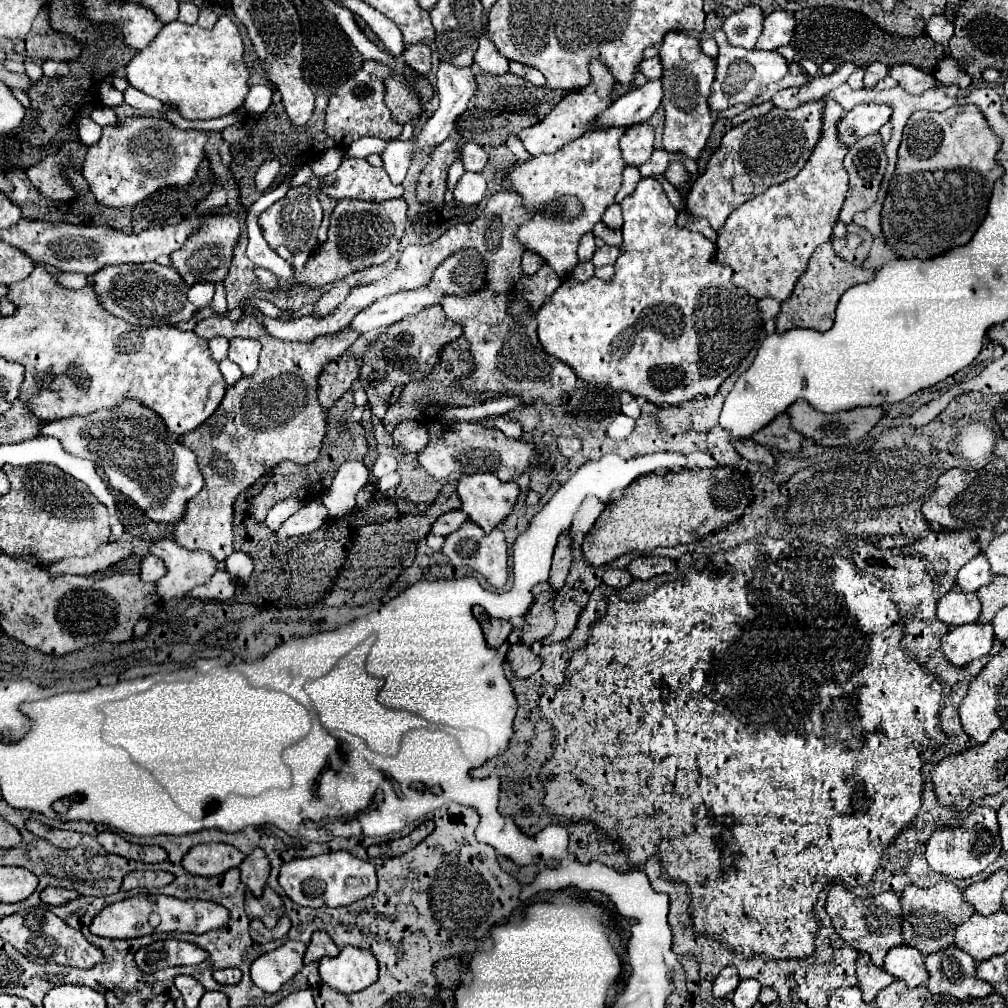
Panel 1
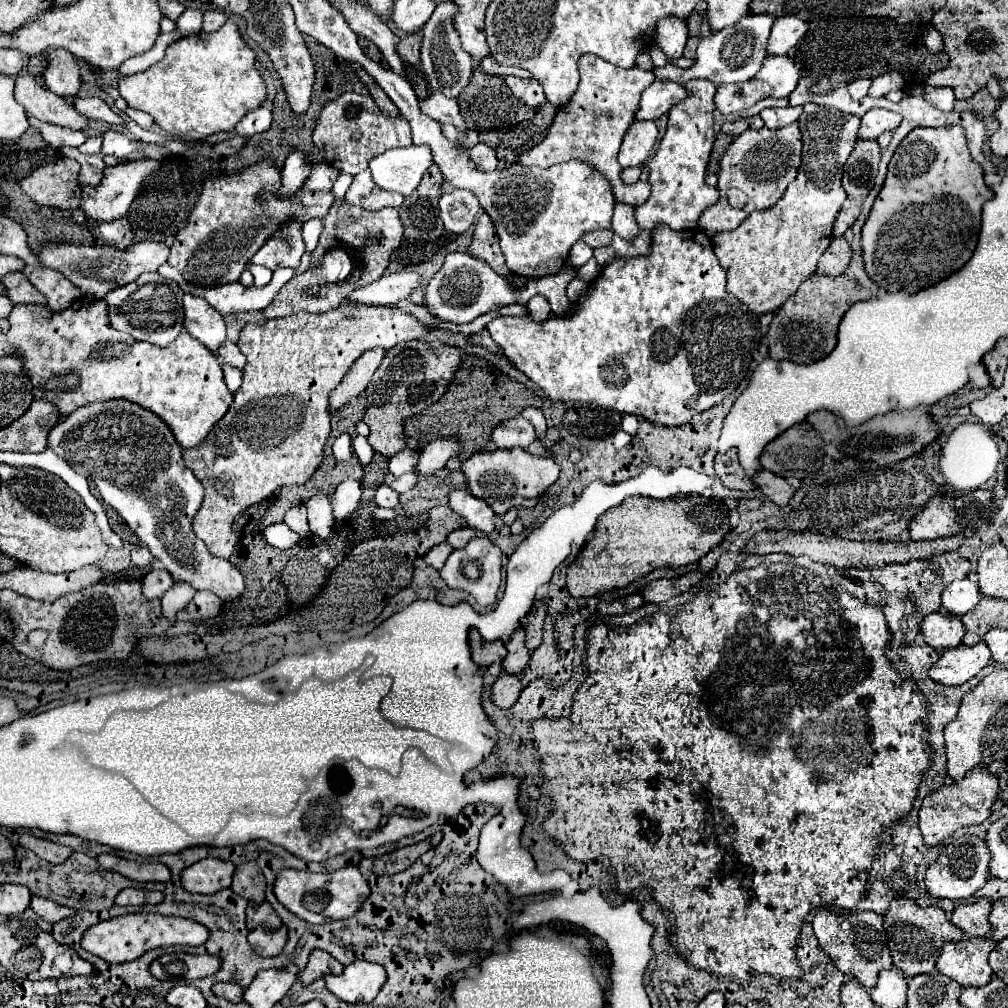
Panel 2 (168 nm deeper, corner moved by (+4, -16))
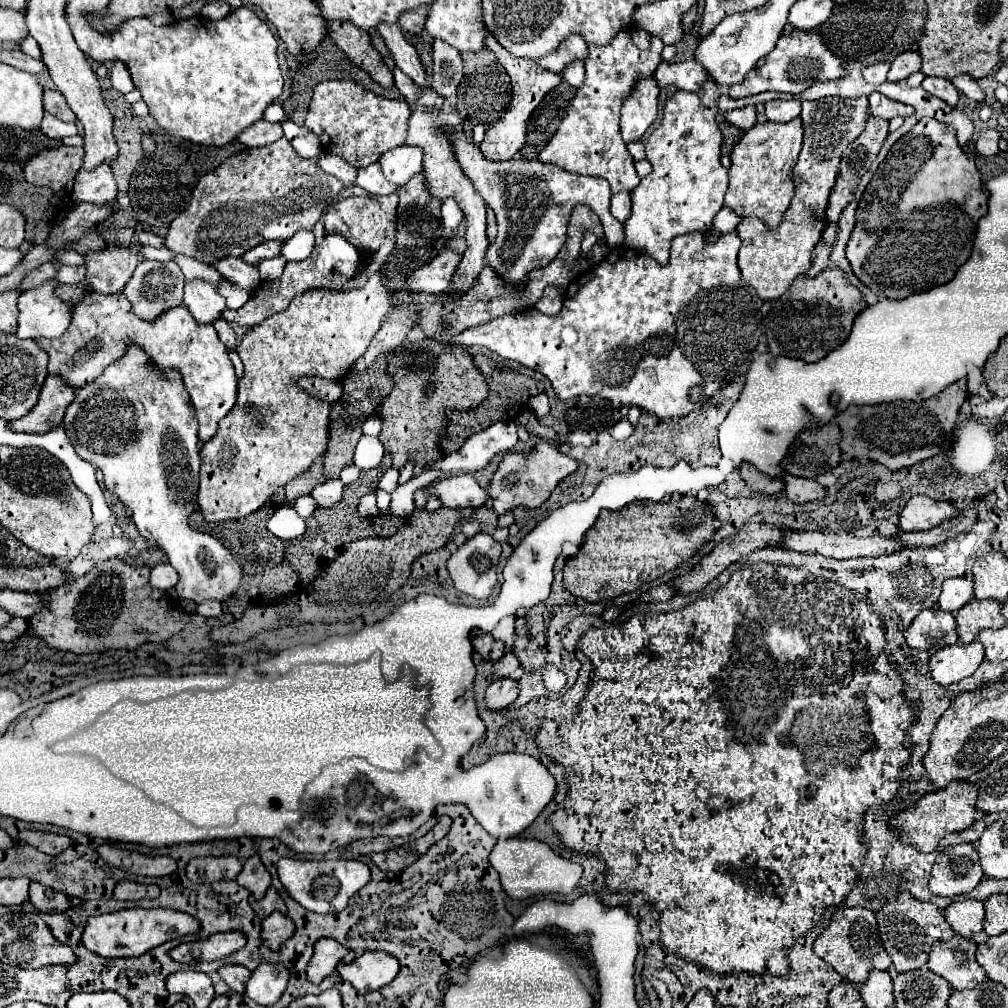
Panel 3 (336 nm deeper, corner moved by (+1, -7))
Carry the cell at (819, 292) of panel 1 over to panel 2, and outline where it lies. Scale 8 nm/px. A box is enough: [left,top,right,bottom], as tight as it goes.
[768,274,872,364]

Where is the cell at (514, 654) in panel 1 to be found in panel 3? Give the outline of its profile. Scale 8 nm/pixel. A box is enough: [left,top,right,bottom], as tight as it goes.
[485,679,519,711]

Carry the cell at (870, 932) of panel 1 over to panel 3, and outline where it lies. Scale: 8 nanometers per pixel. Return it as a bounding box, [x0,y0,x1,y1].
[813,907,891,985]

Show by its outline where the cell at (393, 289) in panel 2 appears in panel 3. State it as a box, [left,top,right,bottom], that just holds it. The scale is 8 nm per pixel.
[405,249,461,293]

